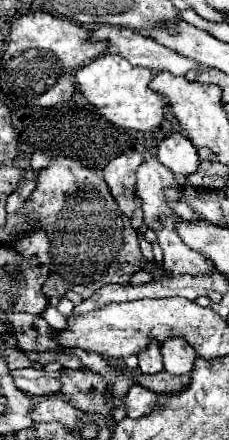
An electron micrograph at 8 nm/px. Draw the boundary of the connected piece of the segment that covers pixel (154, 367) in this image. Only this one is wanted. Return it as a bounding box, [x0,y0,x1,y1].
[138,344,164,374]

